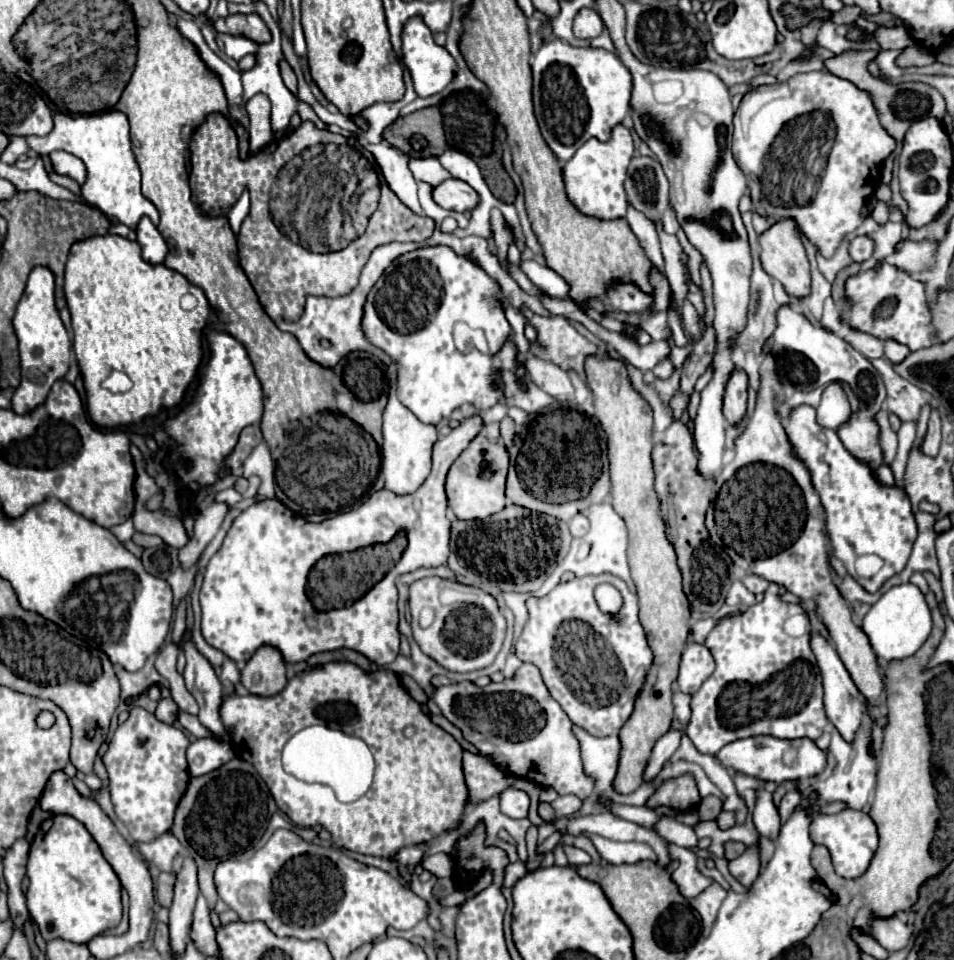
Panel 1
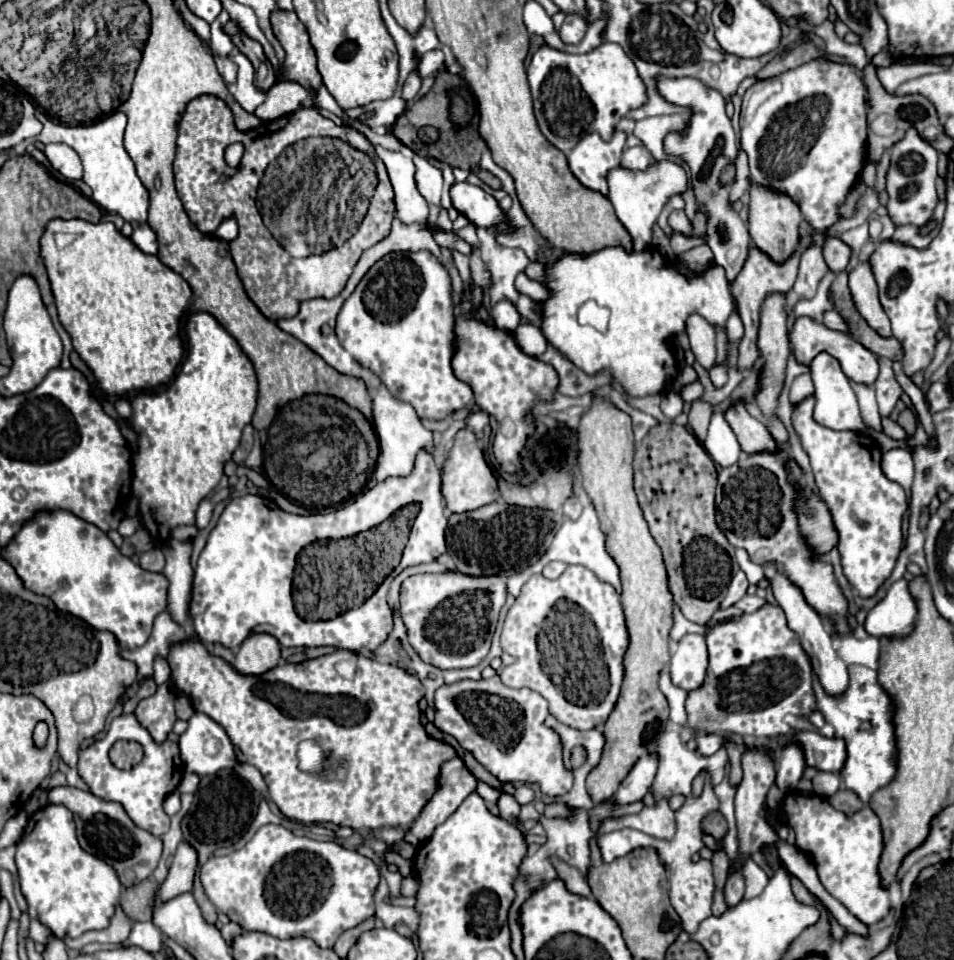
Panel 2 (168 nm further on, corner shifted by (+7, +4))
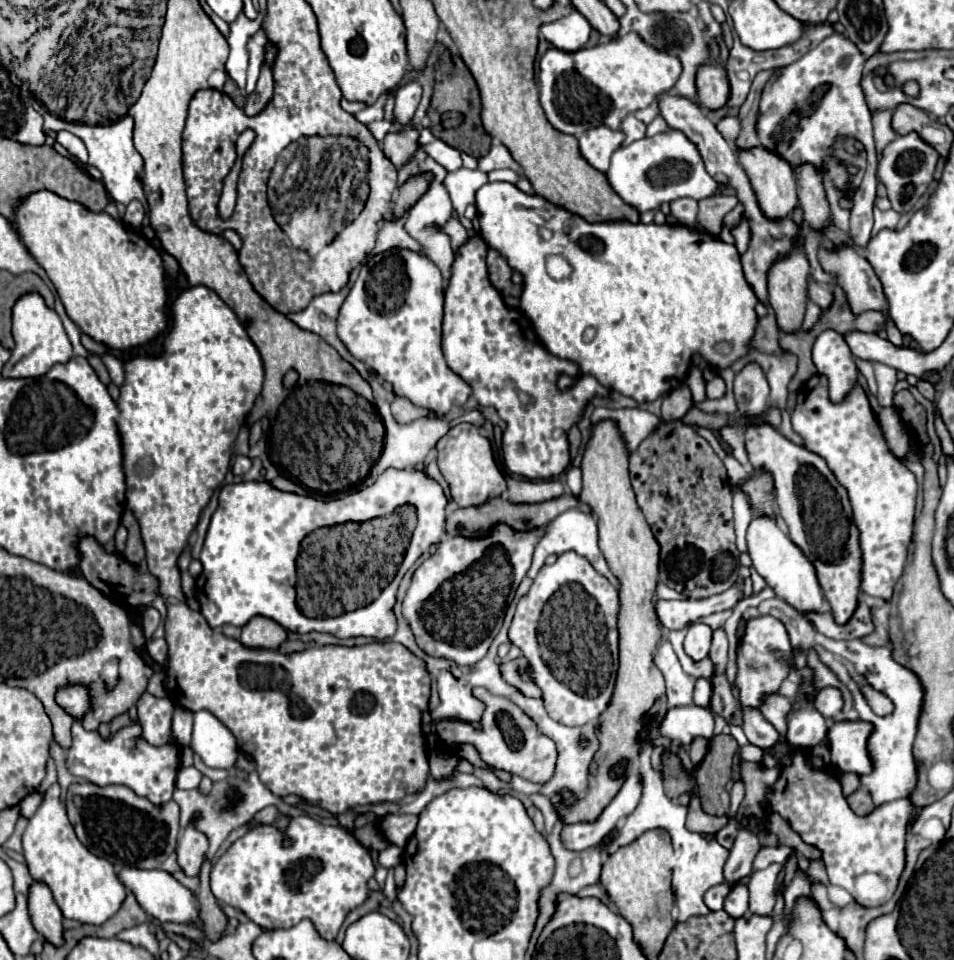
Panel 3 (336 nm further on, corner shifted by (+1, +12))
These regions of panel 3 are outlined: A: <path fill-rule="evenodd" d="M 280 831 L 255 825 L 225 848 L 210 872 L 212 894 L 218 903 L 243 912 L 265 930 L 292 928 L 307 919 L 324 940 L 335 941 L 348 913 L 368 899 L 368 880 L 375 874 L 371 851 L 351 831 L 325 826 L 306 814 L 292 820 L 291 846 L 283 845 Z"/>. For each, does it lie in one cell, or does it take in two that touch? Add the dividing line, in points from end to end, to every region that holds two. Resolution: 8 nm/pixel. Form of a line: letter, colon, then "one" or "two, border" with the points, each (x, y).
A: one

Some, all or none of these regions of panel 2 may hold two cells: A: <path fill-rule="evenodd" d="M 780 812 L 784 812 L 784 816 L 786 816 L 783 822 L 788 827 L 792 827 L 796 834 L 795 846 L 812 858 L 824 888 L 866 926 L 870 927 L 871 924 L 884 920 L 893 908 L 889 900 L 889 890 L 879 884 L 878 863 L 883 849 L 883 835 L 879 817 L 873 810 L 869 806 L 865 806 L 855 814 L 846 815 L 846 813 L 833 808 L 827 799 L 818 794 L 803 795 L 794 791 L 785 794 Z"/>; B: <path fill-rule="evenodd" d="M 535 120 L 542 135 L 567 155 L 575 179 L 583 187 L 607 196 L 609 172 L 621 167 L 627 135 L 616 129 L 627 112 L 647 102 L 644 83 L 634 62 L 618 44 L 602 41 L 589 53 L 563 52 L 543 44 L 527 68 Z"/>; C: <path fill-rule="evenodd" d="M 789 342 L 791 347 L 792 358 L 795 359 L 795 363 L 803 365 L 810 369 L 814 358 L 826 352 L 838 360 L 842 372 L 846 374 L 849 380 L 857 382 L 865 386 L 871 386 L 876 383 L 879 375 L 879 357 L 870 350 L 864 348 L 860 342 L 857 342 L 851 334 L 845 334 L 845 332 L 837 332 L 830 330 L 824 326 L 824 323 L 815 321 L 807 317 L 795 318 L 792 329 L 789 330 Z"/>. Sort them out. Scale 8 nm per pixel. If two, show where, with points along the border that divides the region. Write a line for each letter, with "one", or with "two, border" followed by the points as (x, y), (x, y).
A: one
B: two, border (615, 128), (607, 140), (603, 139), (595, 131), (590, 131), (565, 153)
C: one

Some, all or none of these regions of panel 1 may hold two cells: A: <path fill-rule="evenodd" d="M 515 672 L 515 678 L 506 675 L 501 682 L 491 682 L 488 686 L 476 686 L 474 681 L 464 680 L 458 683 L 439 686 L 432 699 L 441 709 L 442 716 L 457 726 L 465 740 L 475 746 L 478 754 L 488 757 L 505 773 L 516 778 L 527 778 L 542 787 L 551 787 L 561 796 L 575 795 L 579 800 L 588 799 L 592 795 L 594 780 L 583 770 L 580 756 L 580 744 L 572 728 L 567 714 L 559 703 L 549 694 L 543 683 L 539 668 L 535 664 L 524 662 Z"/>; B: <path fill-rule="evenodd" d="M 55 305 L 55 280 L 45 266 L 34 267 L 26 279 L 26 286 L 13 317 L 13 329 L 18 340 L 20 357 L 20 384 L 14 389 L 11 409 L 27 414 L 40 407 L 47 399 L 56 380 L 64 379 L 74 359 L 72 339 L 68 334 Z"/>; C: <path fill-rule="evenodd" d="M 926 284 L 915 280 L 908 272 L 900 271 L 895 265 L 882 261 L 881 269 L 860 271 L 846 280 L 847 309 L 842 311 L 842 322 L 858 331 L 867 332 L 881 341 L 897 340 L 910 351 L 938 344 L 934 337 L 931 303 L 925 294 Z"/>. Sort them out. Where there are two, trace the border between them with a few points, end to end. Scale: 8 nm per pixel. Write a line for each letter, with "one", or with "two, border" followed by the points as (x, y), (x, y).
A: one
B: one
C: one

